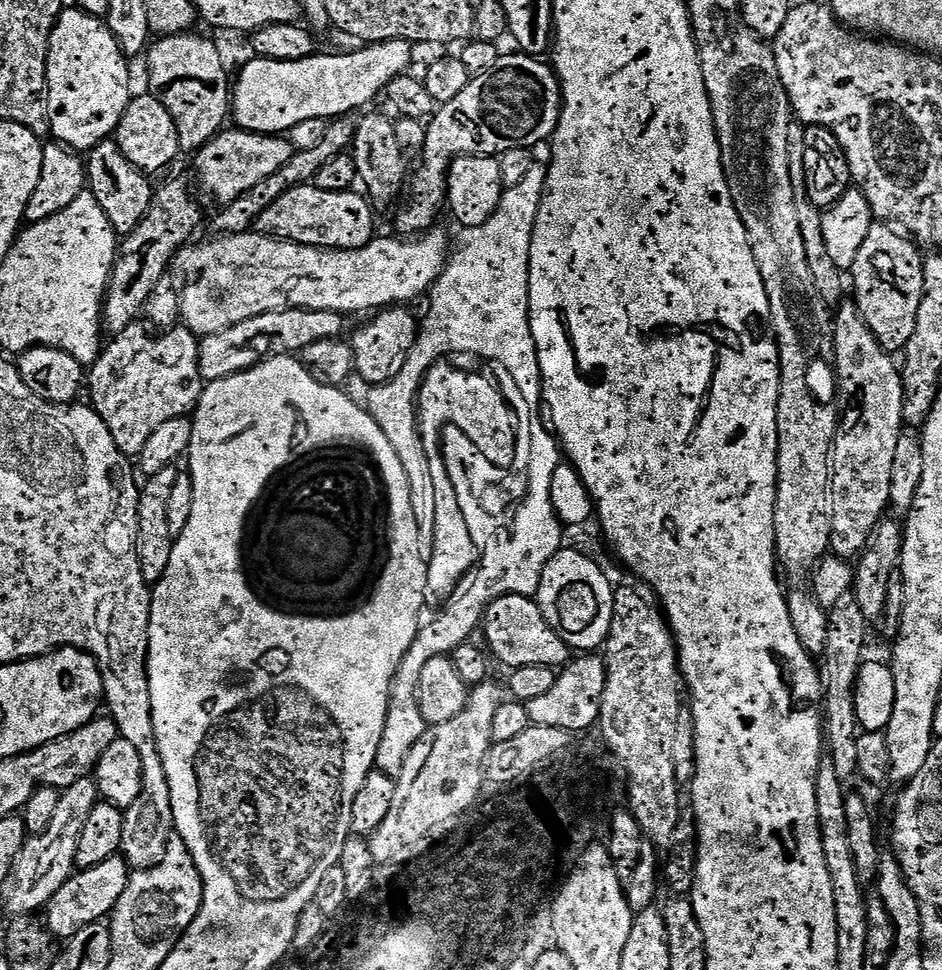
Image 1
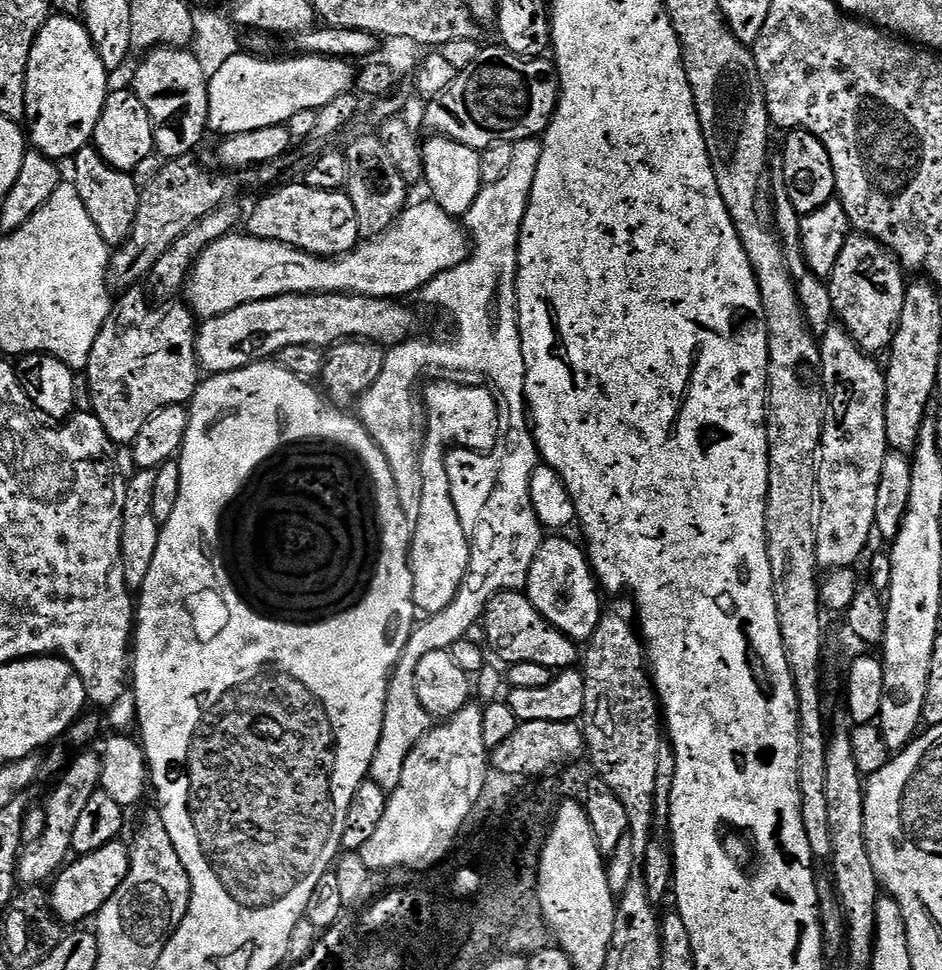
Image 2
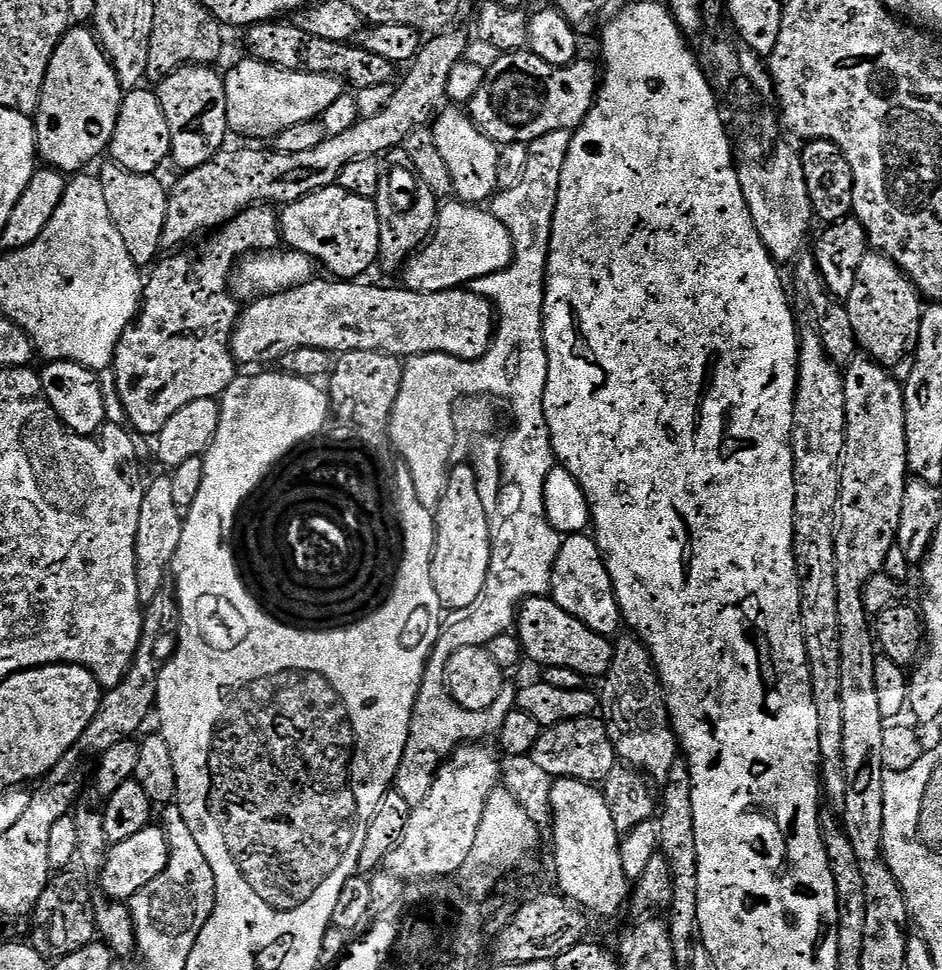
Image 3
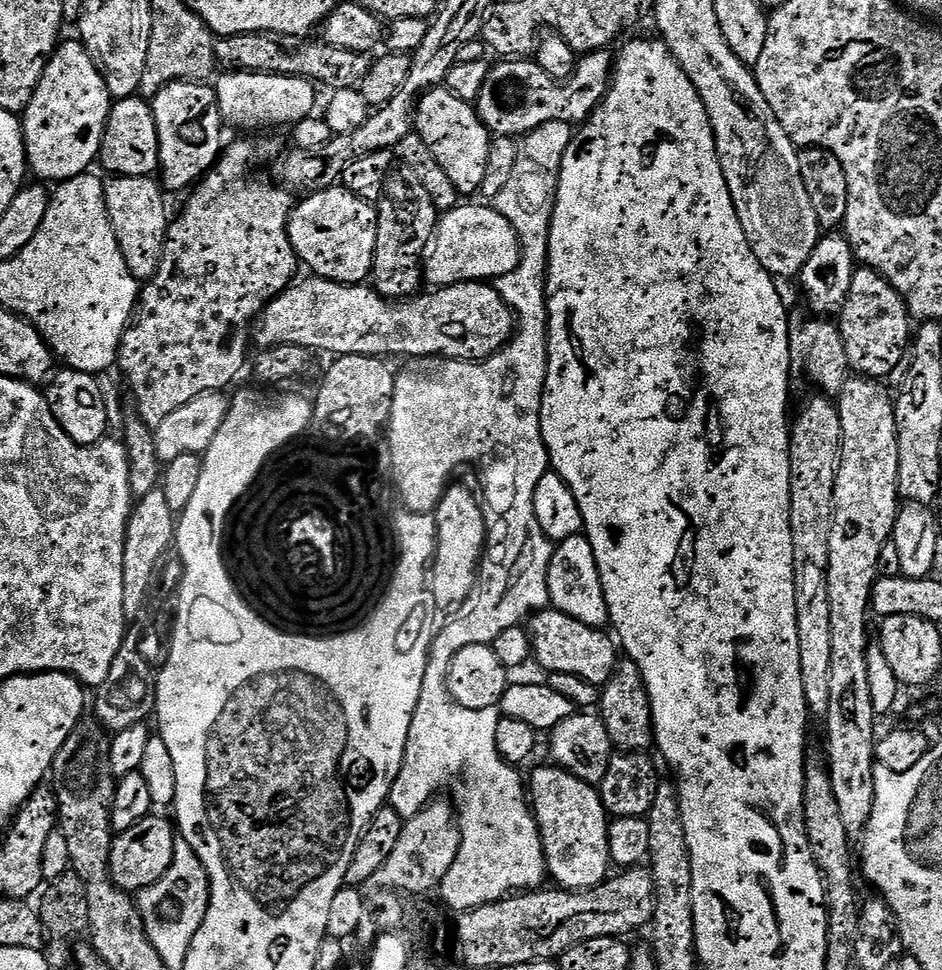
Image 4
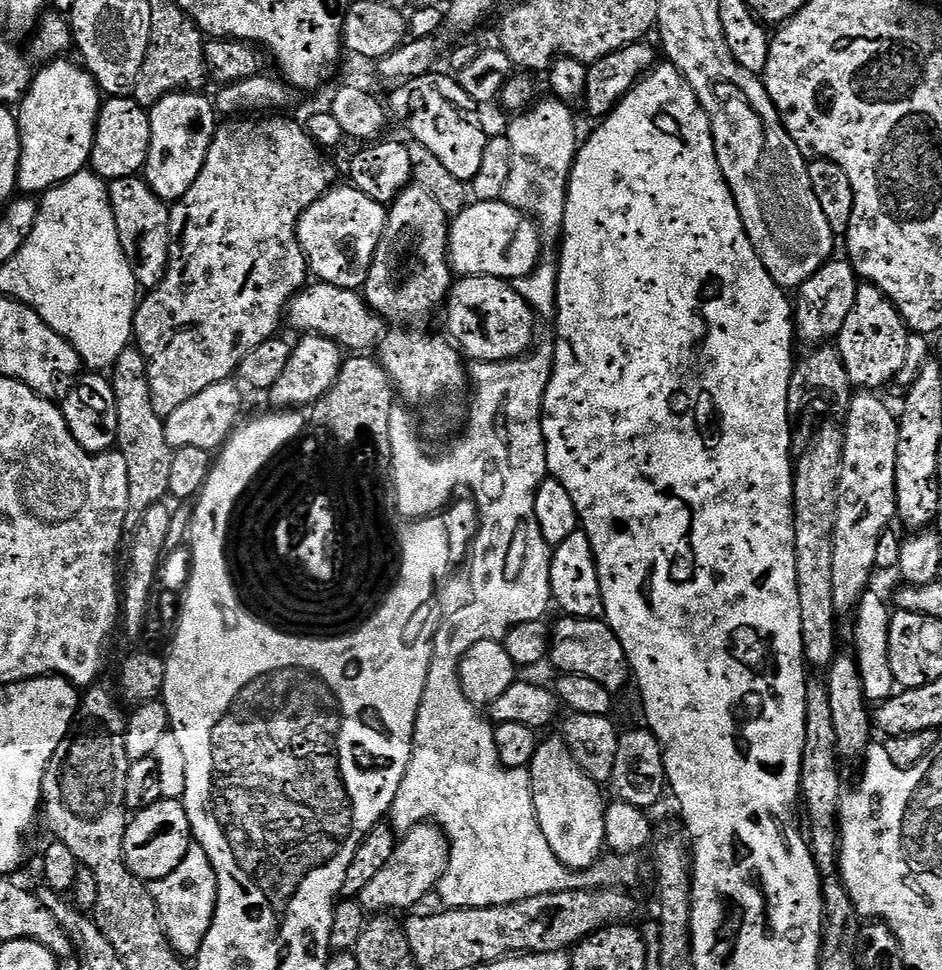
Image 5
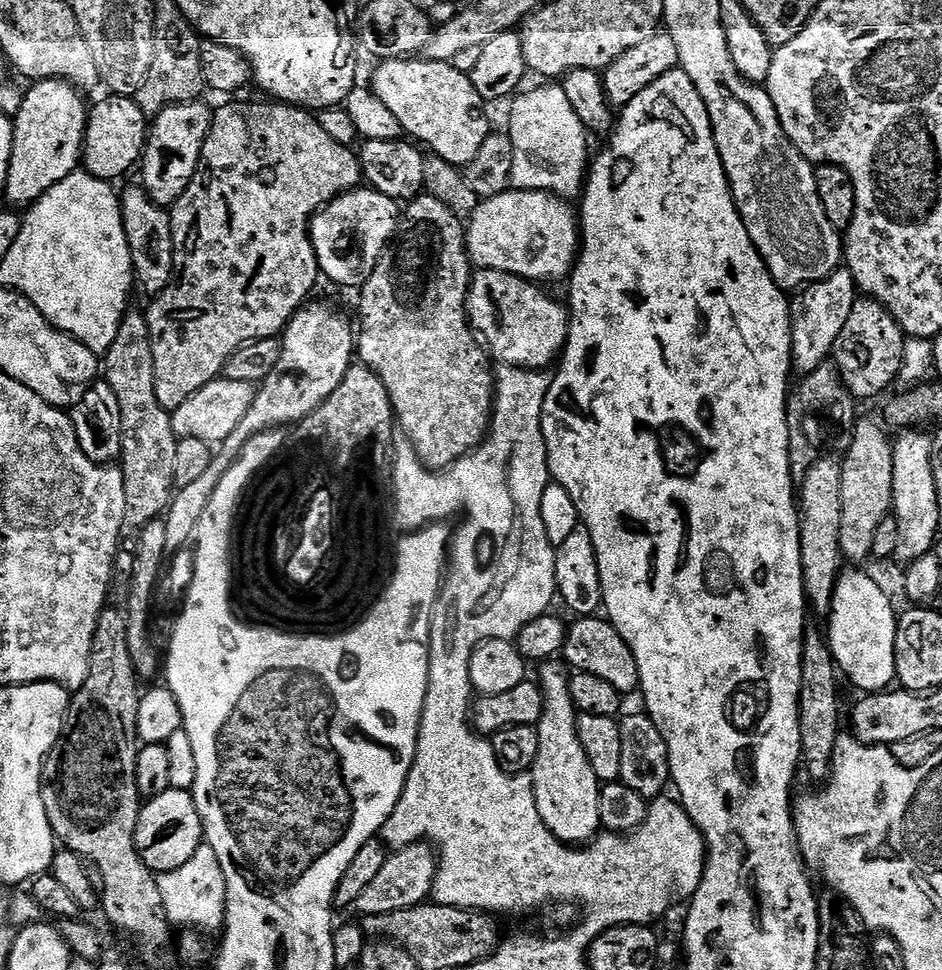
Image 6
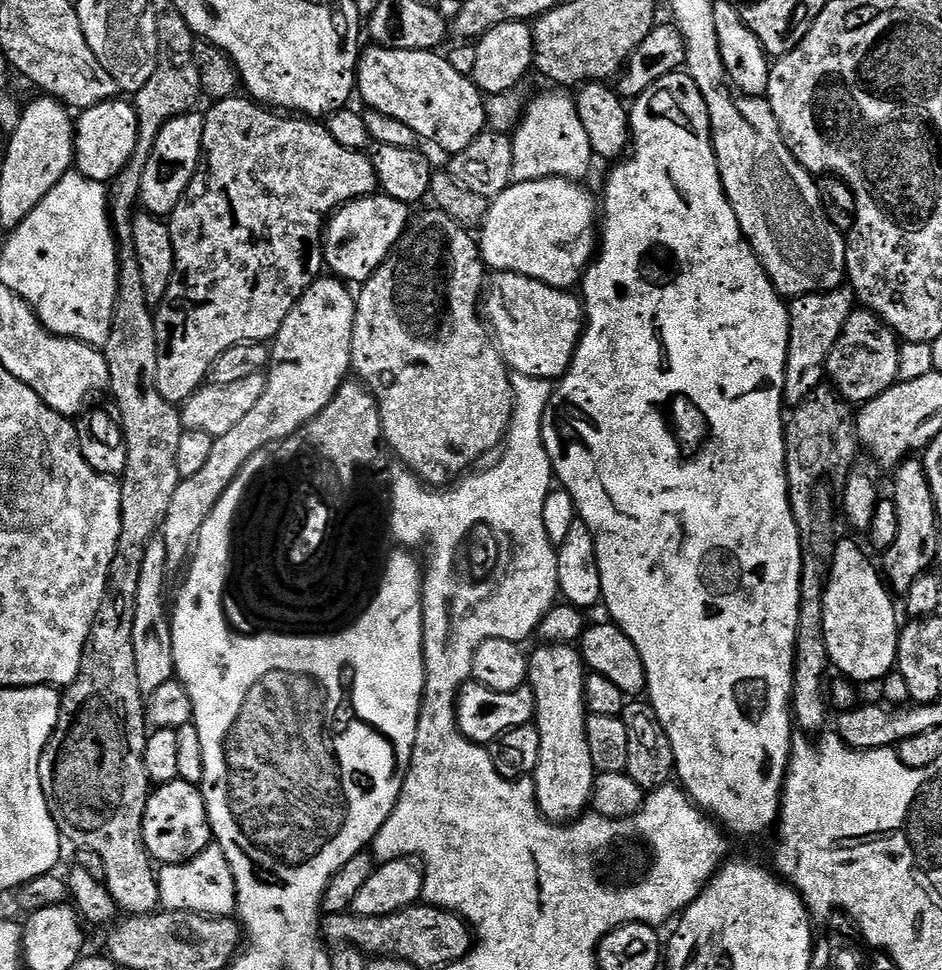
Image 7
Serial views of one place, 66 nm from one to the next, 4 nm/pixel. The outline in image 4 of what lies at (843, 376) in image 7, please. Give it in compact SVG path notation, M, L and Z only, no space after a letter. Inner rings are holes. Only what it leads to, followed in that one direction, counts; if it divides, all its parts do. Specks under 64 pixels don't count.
M857 267L840 318L838 327L846 346L848 367L853 373L861 377L883 378L890 375L900 363L905 363L910 348L908 306L898 290L894 290L894 286L890 286L890 282L879 276L873 268Z

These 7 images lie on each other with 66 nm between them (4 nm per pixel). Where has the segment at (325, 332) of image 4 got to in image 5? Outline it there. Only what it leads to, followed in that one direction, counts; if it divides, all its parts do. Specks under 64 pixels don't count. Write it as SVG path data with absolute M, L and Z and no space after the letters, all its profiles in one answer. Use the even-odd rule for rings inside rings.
M497 276L457 279L448 293L443 312L447 335L459 345L465 357L473 356L473 361L515 360L533 347L531 305L509 281L499 280ZM319 282L309 283L296 293L295 298L288 304L286 324L297 328L297 333L300 334L330 338L335 344L339 344L341 349L351 350L356 354L375 349L386 331L385 321L381 320L380 315L359 291Z

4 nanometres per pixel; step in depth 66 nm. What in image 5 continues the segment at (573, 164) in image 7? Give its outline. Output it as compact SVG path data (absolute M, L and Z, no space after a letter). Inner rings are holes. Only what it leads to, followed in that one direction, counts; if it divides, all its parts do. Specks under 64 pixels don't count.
M555 98L547 99L515 115L513 117L515 119L506 129L512 154L509 181L506 182L502 199L504 203L536 219L541 231L542 261L535 269L538 272L552 272L552 296L548 296L548 300L536 300L536 292L532 292L532 296L524 296L524 300L531 305L539 317L541 315L550 322L555 319L557 306L559 265L555 262L556 247L563 237L569 174L576 160L580 137L578 138L576 132L576 122L571 114L571 107Z

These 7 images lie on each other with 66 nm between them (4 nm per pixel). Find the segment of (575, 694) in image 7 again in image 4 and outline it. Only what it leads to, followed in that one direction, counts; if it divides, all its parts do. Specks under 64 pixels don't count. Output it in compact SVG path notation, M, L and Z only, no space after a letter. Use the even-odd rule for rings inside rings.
M559 766L548 768L533 767L530 774L536 778L536 790L529 791L530 806L536 823L540 827L540 839L543 842L545 867L547 873L566 890L581 891L595 888L604 882L609 875L608 864L612 859L609 854L608 826L610 818L599 791L573 772L567 772Z

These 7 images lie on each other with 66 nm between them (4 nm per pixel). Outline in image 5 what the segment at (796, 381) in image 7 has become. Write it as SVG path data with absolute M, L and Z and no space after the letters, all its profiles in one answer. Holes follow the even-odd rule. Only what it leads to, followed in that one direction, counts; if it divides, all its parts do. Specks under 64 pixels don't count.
M833 258L825 262L818 274L810 274L806 282L794 292L794 332L808 343L808 346L820 346L831 338L839 337L842 322L846 322L850 310L854 310L854 298L858 287L858 277L852 262L847 258Z

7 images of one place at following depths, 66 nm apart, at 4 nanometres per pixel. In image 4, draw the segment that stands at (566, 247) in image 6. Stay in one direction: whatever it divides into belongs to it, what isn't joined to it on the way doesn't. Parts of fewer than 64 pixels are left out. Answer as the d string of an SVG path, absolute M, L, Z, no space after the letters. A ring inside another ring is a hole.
M464 204L449 208L439 217L431 247L440 259L436 284L464 284L468 280L492 282L514 270L521 257L520 240L506 217L484 204Z

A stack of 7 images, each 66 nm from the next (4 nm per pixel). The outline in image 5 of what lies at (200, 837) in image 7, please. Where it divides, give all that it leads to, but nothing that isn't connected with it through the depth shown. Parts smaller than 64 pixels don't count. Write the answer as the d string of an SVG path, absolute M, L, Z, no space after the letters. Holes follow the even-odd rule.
M161 799L137 811L129 819L126 838L123 840L124 860L127 862L127 868L138 879L145 882L161 880L166 878L166 874L178 870L182 858L186 858L193 844L190 818L183 803L178 800Z

